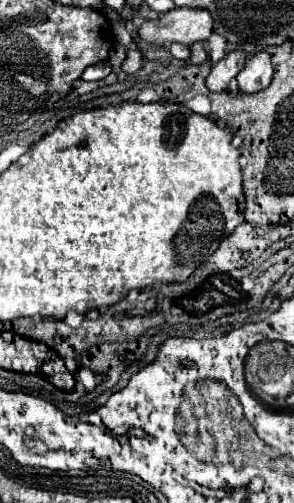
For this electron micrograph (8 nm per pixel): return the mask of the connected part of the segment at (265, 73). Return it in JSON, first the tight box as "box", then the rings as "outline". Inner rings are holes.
{"box":[236,52,274,94],"outline":[[[258,52],[246,60],[246,66],[236,76],[238,90],[242,94],[256,94],[268,88],[274,74],[274,66],[270,62],[270,54]]]}

